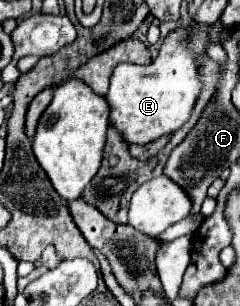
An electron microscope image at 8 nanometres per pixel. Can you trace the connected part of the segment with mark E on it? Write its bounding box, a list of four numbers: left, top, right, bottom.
[106,25,208,145]

